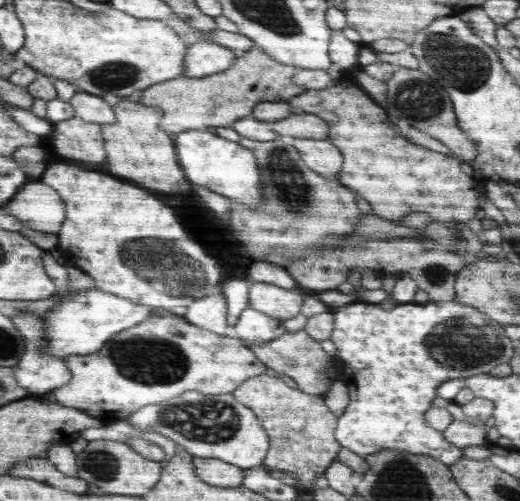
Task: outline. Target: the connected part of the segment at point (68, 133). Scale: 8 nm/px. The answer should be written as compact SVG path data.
M73 116L54 124L54 131L49 136L50 151L60 155L62 160L79 160L98 171L106 168L107 159L100 123L83 121Z

